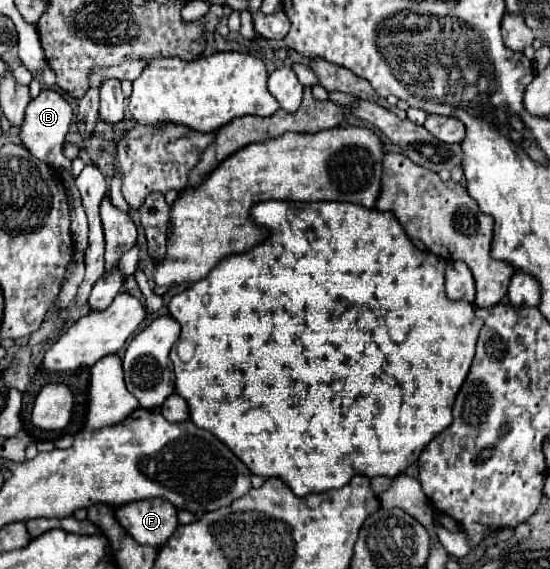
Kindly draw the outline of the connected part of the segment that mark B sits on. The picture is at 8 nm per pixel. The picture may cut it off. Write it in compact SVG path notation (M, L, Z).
M42 89L40 95L36 99L30 101L28 109L26 109L26 121L20 129L20 137L26 149L30 149L30 153L34 157L38 157L40 161L46 161L46 165L54 167L54 169L68 169L68 173L72 173L72 163L66 161L66 157L62 157L62 145L66 139L66 133L70 129L74 111L72 105L62 97L62 93L54 91L54 89Z

